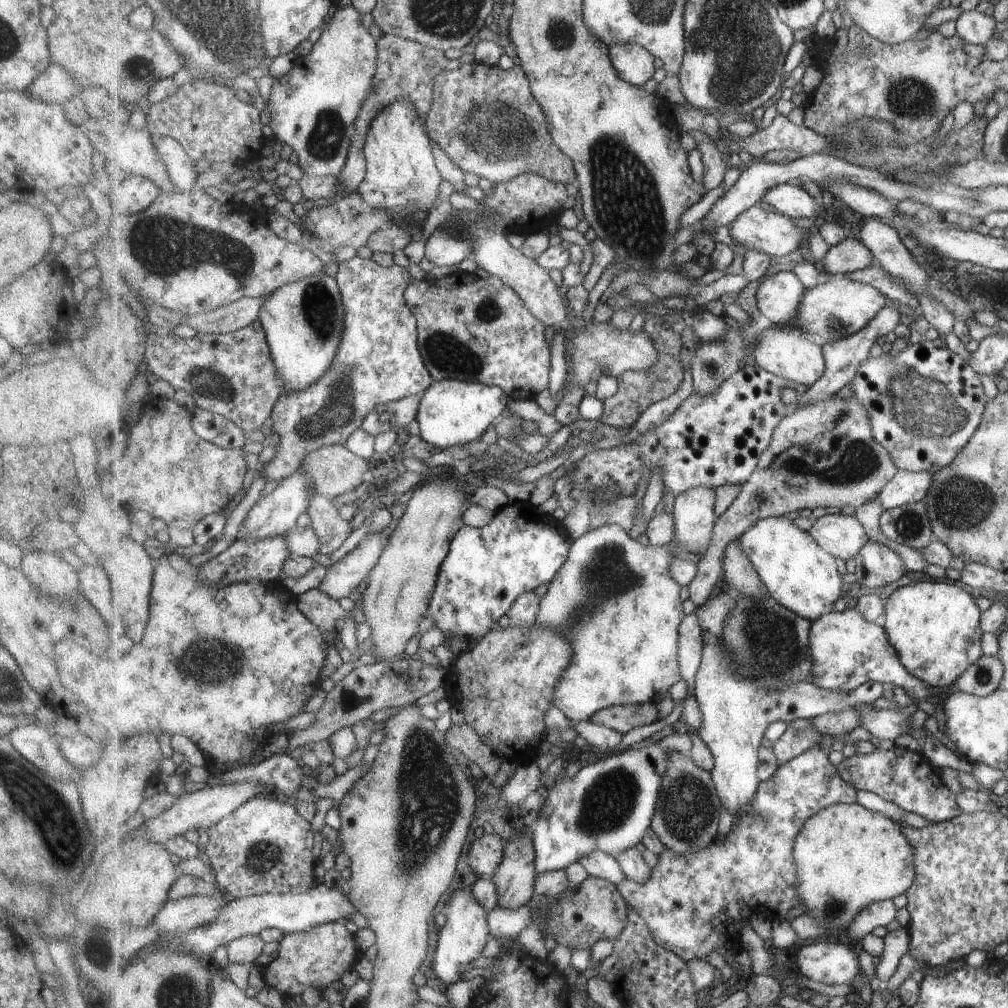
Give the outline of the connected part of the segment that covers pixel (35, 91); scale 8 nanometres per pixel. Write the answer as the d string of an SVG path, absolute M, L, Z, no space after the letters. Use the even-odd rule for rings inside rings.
M49 62L45 71L35 78L25 92L29 92L35 100L49 102L49 104L62 104L72 95L78 95L82 91L81 86L57 64Z

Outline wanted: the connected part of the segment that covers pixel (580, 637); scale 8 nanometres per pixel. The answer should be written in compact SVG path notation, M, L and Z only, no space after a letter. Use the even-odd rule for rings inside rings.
M619 524L605 525L573 540L567 562L542 596L536 624L565 628L573 640L573 662L557 684L555 706L573 722L589 722L597 712L621 705L659 704L669 688L684 680L679 670L679 626L686 618L681 584L673 578L674 551L685 548L673 540L665 546L642 544Z

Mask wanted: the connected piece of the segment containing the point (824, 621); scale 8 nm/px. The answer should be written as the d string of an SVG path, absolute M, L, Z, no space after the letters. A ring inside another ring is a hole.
M846 608L842 612L831 612L827 616L812 622L811 632L811 653L813 656L813 667L816 669L813 672L814 686L825 688L825 690L845 690L845 692L857 691L857 688L866 683L891 683L897 688L904 690L914 704L922 701L931 700L931 692L933 686L927 684L923 680L916 678L908 669L901 663L900 654L897 653L895 646L889 641L887 630L882 622L872 622L865 620L865 616L861 616L861 612L856 609Z

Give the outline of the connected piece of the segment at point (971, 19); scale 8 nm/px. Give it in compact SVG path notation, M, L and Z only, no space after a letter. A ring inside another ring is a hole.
M976 10L965 11L956 20L956 30L965 42L985 45L997 34L997 20Z

